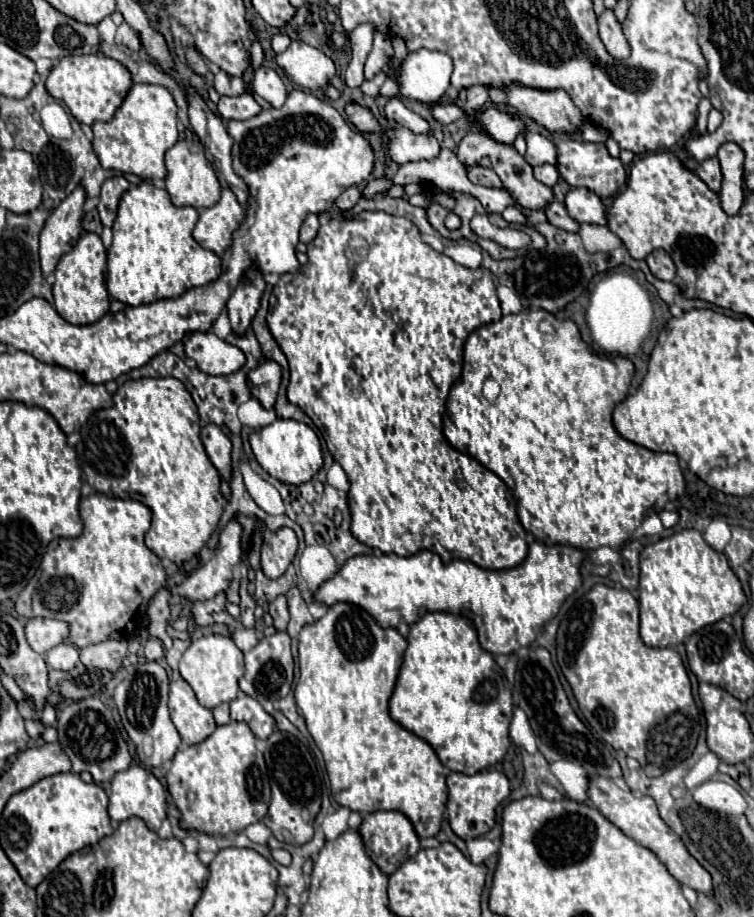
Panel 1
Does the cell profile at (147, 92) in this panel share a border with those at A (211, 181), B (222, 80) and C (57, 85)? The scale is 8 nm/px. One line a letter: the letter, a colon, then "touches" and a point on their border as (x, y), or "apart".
A: touches (164, 157)
B: apart
C: touches (116, 109)

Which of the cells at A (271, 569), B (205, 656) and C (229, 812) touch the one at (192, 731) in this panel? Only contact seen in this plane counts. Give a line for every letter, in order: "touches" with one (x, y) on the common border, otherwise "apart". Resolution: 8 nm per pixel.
A: apart
B: touches (195, 694)
C: touches (203, 740)

